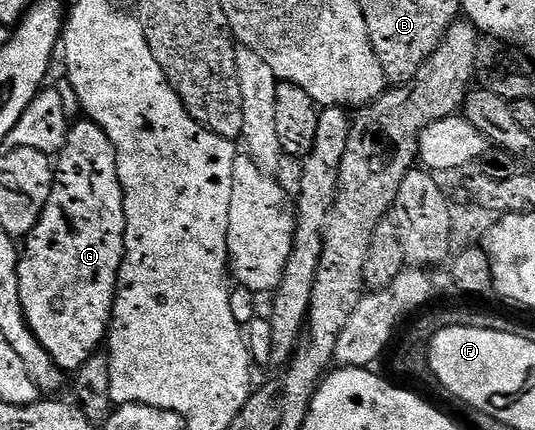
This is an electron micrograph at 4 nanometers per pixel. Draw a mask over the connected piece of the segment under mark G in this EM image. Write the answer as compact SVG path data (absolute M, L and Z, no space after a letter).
M82 121L72 125L65 148L57 155L55 186L38 224L25 239L27 250L25 246L19 259L23 314L39 343L64 372L79 370L85 360L100 353L107 341L127 231L123 185L117 176L117 156L113 144L97 123Z

